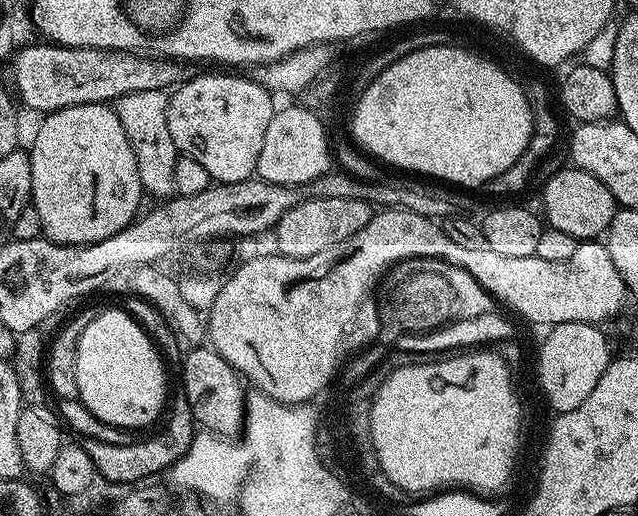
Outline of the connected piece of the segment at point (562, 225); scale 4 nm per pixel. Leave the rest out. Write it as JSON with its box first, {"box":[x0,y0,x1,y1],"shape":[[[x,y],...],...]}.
{"box":[542,168,616,240],"shape":[[[569,168],[558,170],[546,182],[542,190],[542,210],[549,229],[568,232],[568,236],[579,240],[594,240],[605,235],[607,228],[615,225],[616,203],[612,192],[596,176],[587,170]]]}

